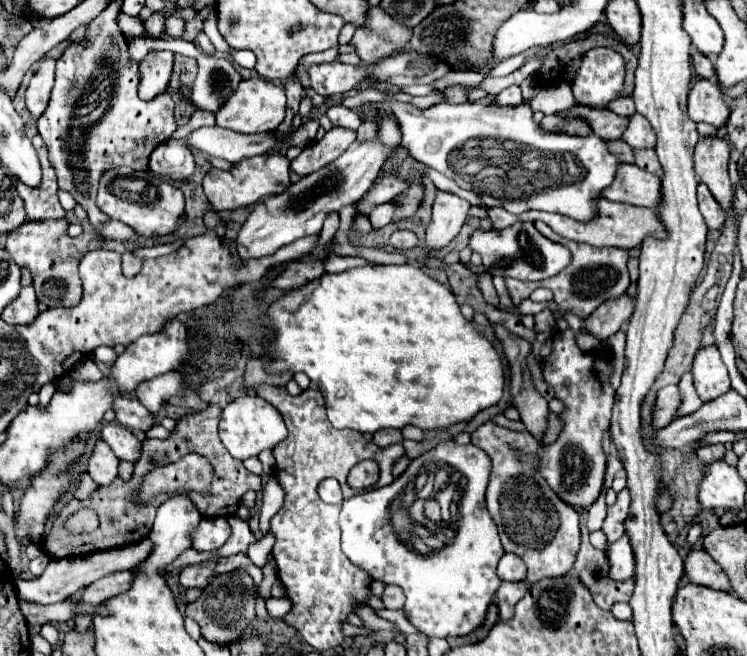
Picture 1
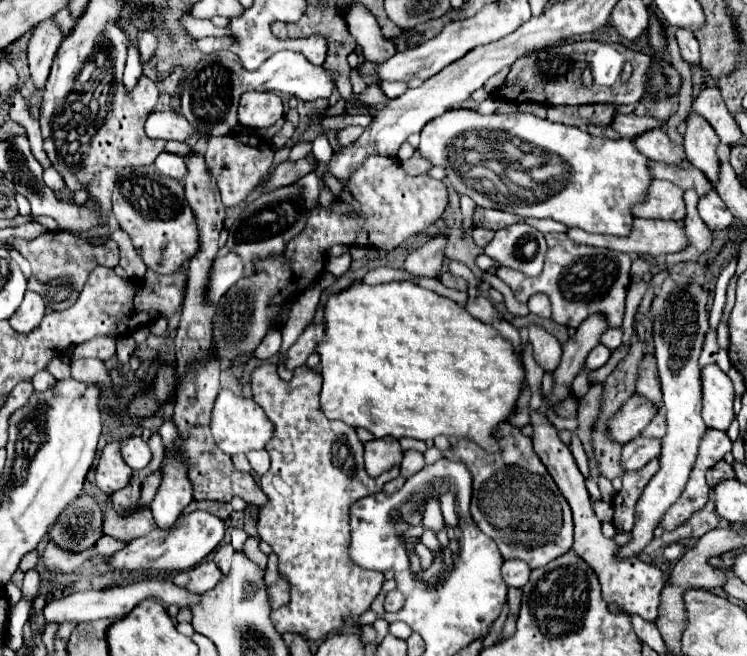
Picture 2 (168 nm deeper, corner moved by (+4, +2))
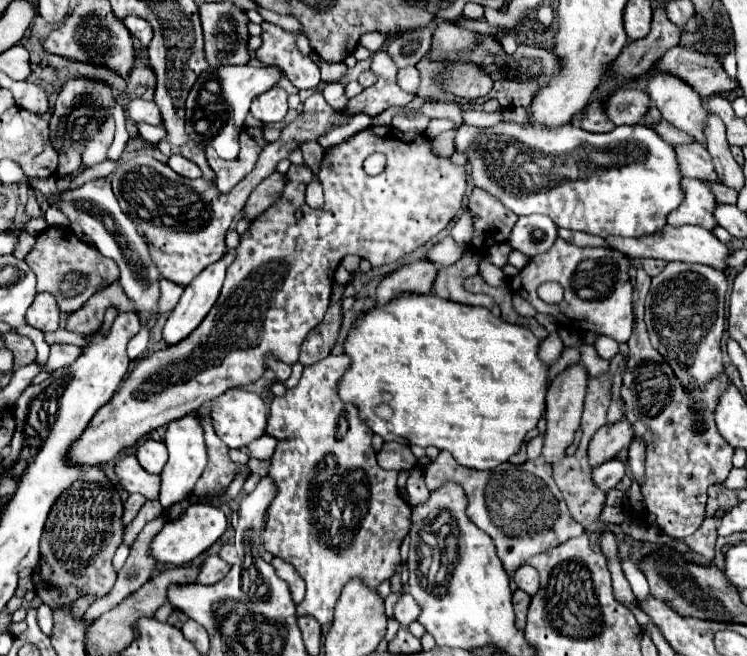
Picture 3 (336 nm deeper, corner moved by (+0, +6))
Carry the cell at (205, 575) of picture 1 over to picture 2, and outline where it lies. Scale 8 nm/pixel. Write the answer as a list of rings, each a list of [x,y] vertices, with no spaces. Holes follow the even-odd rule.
[[[205,560],[205,562],[201,562],[199,566],[195,566],[191,570],[179,572],[173,578],[173,582],[177,586],[189,588],[193,592],[207,592],[209,588],[213,588],[217,584],[217,580],[221,580],[221,570],[211,560]]]

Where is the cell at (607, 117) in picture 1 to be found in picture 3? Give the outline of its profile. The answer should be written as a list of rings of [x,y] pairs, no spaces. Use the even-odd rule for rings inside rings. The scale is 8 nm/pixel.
[[[665,118],[661,122],[645,122],[649,128],[653,128],[665,142],[669,142],[671,146],[679,146],[679,144],[687,144],[693,142],[693,138],[689,134],[685,134],[683,130],[675,128],[673,124],[669,124]]]

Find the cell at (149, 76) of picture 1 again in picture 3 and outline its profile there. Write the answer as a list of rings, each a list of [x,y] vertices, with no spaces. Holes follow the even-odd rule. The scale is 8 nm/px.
[[[127,16],[127,18],[123,20],[123,24],[129,28],[129,32],[131,32],[137,40],[141,40],[143,46],[149,46],[149,42],[151,42],[151,38],[153,38],[153,30],[149,28],[147,20],[143,20],[143,18],[139,18],[139,16]]]

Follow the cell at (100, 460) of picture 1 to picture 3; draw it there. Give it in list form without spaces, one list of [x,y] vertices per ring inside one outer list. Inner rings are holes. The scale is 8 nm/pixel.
[[[125,454],[115,464],[115,474],[119,478],[121,488],[127,494],[143,494],[145,498],[157,498],[159,496],[159,476],[153,476],[141,468],[137,458],[133,454]]]

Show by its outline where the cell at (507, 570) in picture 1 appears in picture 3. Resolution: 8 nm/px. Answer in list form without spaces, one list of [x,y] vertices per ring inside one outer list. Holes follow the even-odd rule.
[[[523,564],[523,566],[519,566],[519,568],[515,570],[513,582],[515,582],[521,590],[525,590],[529,596],[533,596],[533,594],[539,590],[539,574],[537,574],[537,570],[535,570],[533,566],[527,566],[527,564]]]

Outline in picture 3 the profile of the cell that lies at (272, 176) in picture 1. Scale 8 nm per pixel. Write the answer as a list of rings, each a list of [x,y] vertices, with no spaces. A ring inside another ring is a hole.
[[[243,128],[241,136],[241,150],[239,156],[235,160],[221,160],[217,156],[217,152],[213,152],[213,148],[207,148],[207,162],[209,166],[215,170],[217,174],[217,182],[219,182],[219,190],[223,194],[231,192],[233,186],[243,180],[257,164],[257,158],[261,154],[261,146],[255,142],[255,138],[249,136],[249,132]]]

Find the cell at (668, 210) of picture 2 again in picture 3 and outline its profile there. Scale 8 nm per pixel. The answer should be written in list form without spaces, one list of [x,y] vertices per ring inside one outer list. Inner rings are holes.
[[[681,180],[681,190],[685,192],[685,200],[681,200],[681,208],[677,212],[669,212],[667,224],[683,226],[695,224],[711,230],[717,222],[713,218],[713,210],[717,206],[711,190],[701,180]]]

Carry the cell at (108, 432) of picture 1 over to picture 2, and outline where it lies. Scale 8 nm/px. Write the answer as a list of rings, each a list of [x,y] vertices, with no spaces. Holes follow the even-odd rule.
[[[125,438],[121,442],[121,454],[127,466],[133,470],[141,470],[151,462],[151,450],[143,438]]]

